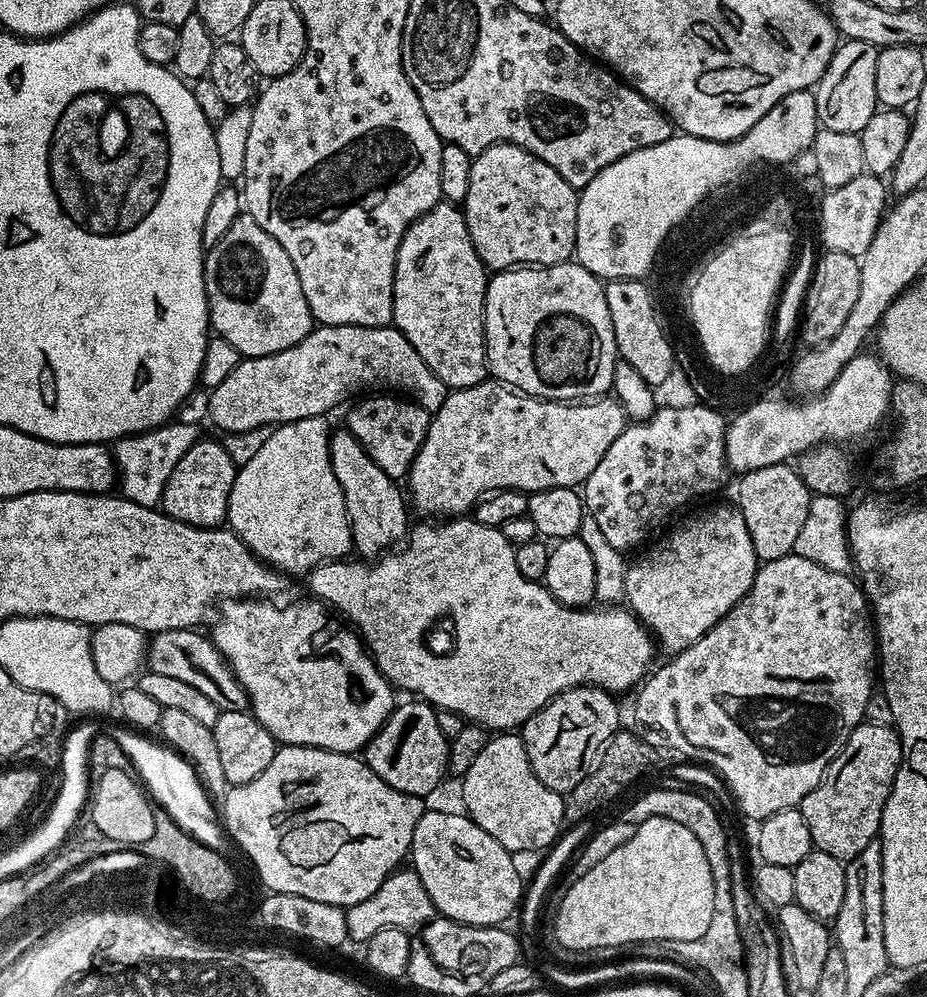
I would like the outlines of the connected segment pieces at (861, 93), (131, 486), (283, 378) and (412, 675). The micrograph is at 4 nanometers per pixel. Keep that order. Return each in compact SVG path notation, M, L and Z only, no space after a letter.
M845 39L837 47L819 84L815 85L816 119L820 128L861 132L878 110L874 90L874 70L878 70L878 49L870 42Z
M171 421L137 436L126 436L115 441L112 446L116 461L118 484L125 499L147 508L157 507L162 490L173 473L174 466L181 461L183 454L200 439L197 426L192 422Z
M326 324L313 327L311 334L302 338L302 342L286 350L278 350L278 354L241 359L240 365L218 387L207 393L208 416L224 432L252 432L255 428L268 430L273 426L298 422L302 418L327 417L328 411L338 407L351 392L363 393L372 389L399 390L405 397L422 405L429 414L442 406L446 395L444 383L438 374L434 374L434 370L422 362L422 354L410 346L410 342L395 326L367 328Z
M448 518L443 522L424 522L428 524L420 524L411 529L406 537L405 546L401 552L397 550L389 551L387 554L381 555L379 558L373 559L371 562L365 562L363 559L345 558L343 560L329 560L327 564L320 564L314 571L307 573L306 581L308 580L308 588L313 597L317 600L324 601L329 608L335 610L355 631L358 633L361 640L364 642L365 649L370 653L372 660L378 666L378 670L382 675L386 677L388 683L392 685L393 689L399 690L400 688L404 692L412 692L408 694L415 694L424 703L432 705L433 708L439 710L445 708L450 710L454 714L464 717L465 721L479 724L480 727L489 730L516 730L525 724L534 713L538 710L542 710L542 706L549 704L552 699L558 694L562 694L566 690L571 688L578 688L581 686L599 686L604 689L605 692L611 692L613 694L621 694L620 692L631 693L633 689L637 687L649 675L652 664L652 648L654 649L654 640L650 635L647 628L632 615L631 611L624 606L589 606L586 608L567 608L562 602L558 602L548 592L548 589L544 587L543 583L539 580L527 580L522 574L522 570L518 570L518 562L516 561L516 549L506 537L501 534L499 528L491 528L490 526L482 526L482 522L478 522L475 518Z

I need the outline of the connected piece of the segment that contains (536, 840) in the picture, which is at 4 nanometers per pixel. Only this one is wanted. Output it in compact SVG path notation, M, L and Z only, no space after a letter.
M496 734L489 739L488 744L474 758L470 765L470 770L462 778L464 784L460 792L464 795L463 811L472 821L494 842L498 842L507 852L516 852L520 850L548 850L556 840L560 828L565 827L564 823L564 796L559 792L552 792L540 781L538 774L530 766L530 758L526 758L526 746L523 739L516 734Z

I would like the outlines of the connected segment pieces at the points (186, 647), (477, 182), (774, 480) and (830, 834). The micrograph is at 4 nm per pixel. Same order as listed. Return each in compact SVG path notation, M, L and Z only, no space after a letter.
M179 628L157 632L151 637L146 648L146 664L154 674L179 678L195 686L201 694L206 694L221 712L243 712L248 708L248 695L242 690L238 678L224 661L224 656L216 649L211 639L196 628Z
M495 144L486 150L482 150L474 157L470 166L470 190L466 190L462 211L466 218L466 230L470 230L470 242L474 242L474 250L485 269L491 270L493 273L505 272L507 268L519 268L521 266L562 264L573 259L576 251L576 219L578 218L577 189L572 188L570 182L566 182L566 178L562 178L562 174L558 174L558 170L554 170L554 166L542 162L542 158L522 150L516 144Z
M791 463L767 464L739 477L740 501L738 507L746 518L746 530L750 530L750 542L754 542L757 561L777 560L793 555L798 534L805 525L813 493L802 482L800 473Z
M861 722L856 725L818 786L814 786L814 790L810 790L798 805L802 818L806 818L815 851L847 862L873 844L879 837L882 810L886 798L890 798L901 762L902 742L892 724Z

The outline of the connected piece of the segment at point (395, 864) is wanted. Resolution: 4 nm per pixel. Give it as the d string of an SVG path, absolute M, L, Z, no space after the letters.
M297 744L277 747L270 766L266 766L266 770L262 770L262 774L258 774L258 778L254 778L254 782L229 787L222 797L222 803L224 803L224 812L222 808L223 831L231 839L232 836L236 839L235 847L239 851L255 857L256 864L259 864L255 875L260 877L268 892L298 894L302 898L314 898L314 902L336 904L345 910L370 898L370 894L374 894L374 890L378 890L378 886L382 886L384 879L401 867L400 859L403 856L405 859L412 847L414 826L418 826L418 822L426 814L425 801L421 797L401 794L398 790L386 786L386 782L382 782L382 778L378 778L378 774L374 774L374 770L370 770L370 766L364 763L359 755L347 752L328 752L324 748L307 748Z

